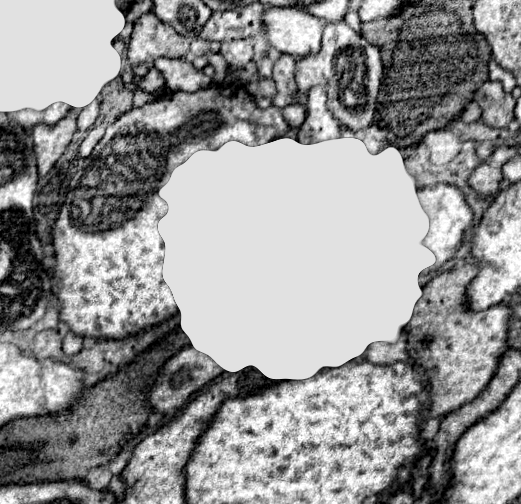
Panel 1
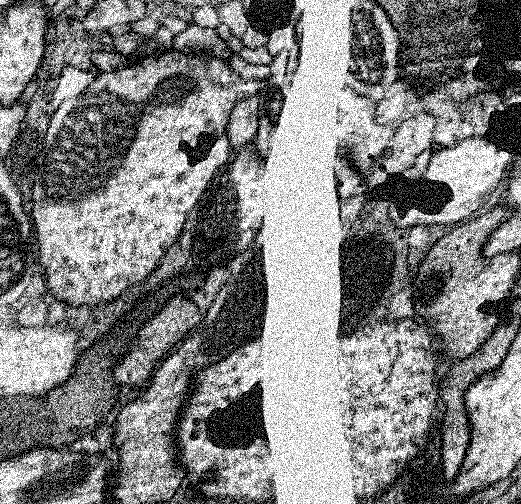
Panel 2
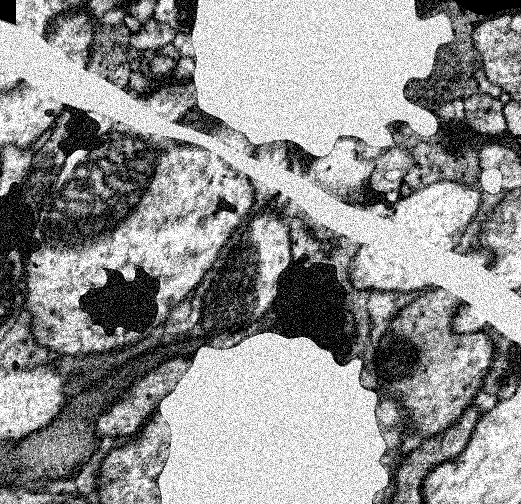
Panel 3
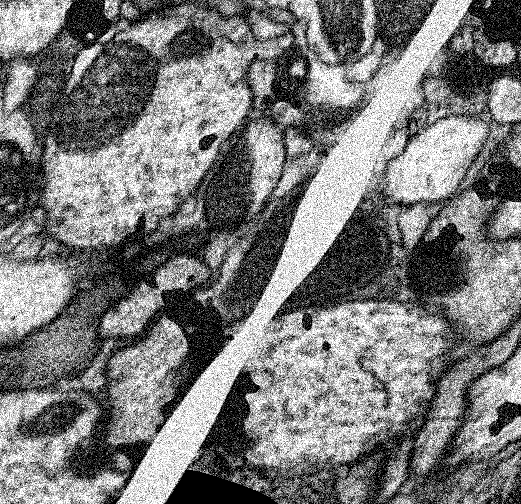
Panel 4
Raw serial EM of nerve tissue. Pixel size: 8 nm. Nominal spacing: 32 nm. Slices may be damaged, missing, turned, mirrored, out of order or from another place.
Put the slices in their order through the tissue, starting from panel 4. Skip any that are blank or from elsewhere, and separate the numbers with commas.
4, 3, 2, 1

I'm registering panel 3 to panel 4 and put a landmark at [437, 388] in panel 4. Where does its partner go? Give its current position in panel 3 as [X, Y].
[397, 482]

